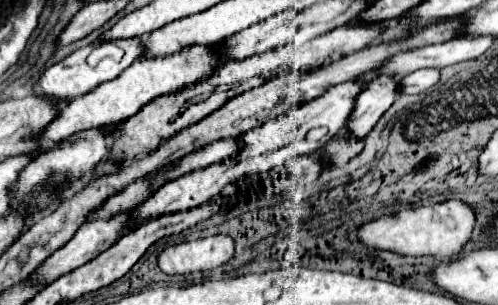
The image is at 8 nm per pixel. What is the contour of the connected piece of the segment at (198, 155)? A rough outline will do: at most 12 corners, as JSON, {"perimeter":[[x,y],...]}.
{"perimeter":[[238,138],[214,140],[184,158],[172,170],[150,180],[158,190],[212,164],[224,164],[242,150]]}

